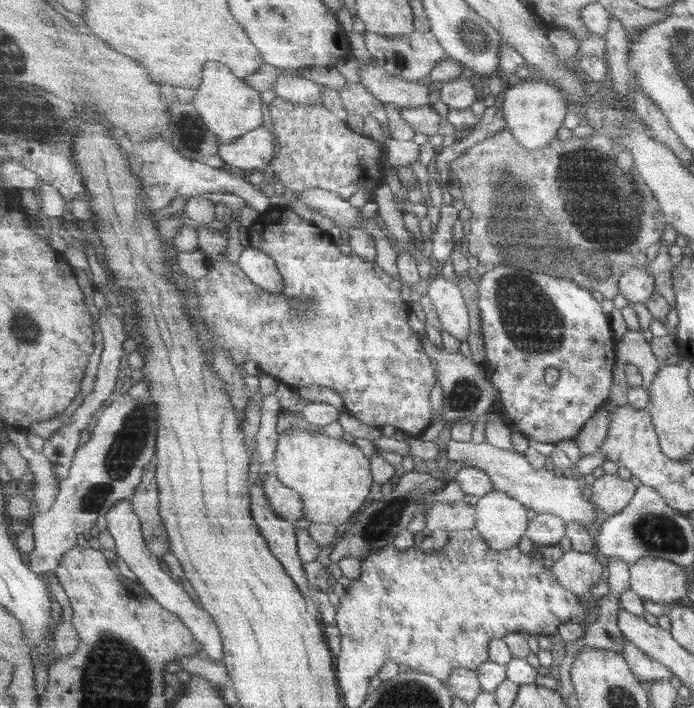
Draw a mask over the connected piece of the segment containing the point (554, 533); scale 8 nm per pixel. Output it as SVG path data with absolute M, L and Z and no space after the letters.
M543 513L535 515L530 520L526 536L534 546L553 546L561 542L566 535L566 520L559 515Z

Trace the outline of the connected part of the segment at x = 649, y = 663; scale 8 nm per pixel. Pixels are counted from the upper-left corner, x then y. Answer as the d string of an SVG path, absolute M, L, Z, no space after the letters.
M625 639L624 651L621 654L626 658L631 670L640 680L649 682L669 679L674 675L670 667L665 666L658 659L651 658L645 654L634 642Z

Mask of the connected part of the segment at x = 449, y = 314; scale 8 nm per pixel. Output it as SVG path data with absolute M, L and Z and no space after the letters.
M434 274L428 281L427 294L438 310L445 331L461 343L468 341L470 310L457 280L446 280L443 276Z

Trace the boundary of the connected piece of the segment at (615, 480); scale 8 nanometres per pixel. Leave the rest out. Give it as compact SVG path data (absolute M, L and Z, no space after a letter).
M605 474L595 480L591 486L590 501L603 514L603 517L613 516L625 510L631 504L638 490L630 480L623 480L621 475Z

